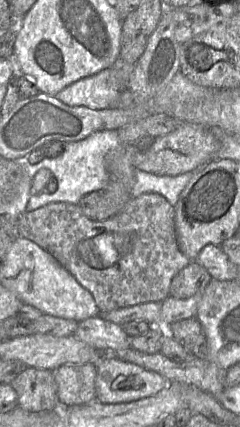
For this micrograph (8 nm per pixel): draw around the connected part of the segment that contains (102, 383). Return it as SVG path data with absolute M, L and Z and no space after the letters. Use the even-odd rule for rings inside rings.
M100 353L96 367L96 400L104 404L145 399L156 395L169 383L154 371L109 354Z

